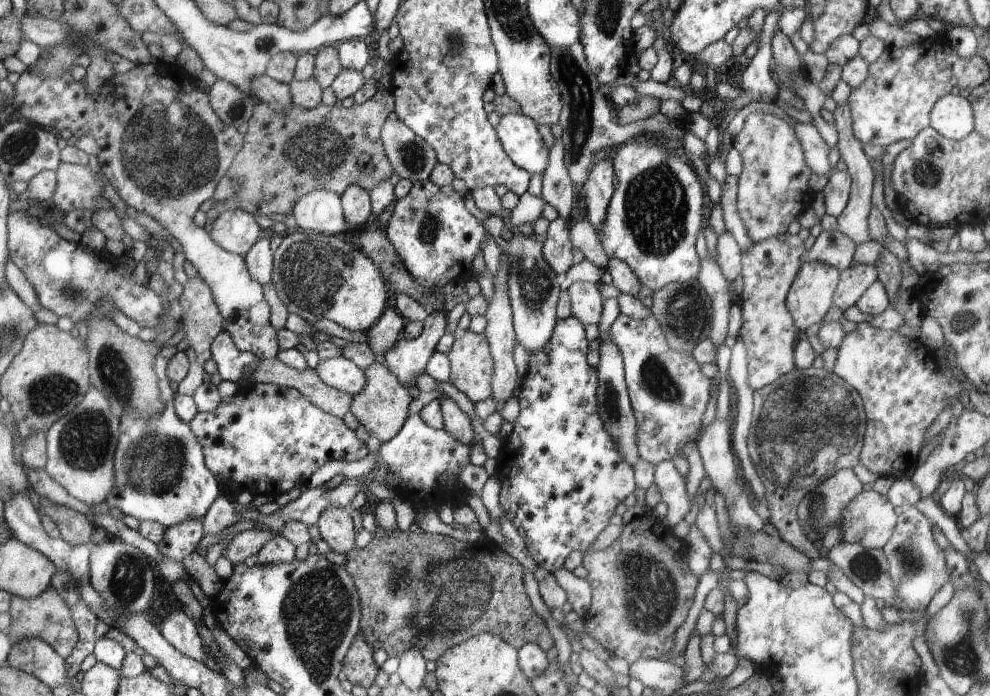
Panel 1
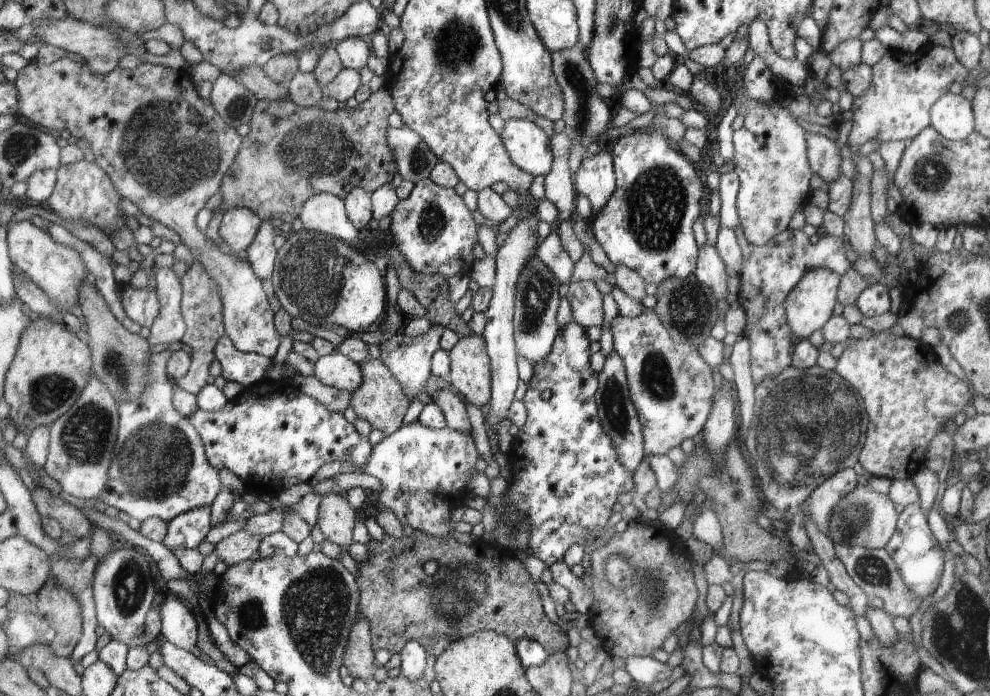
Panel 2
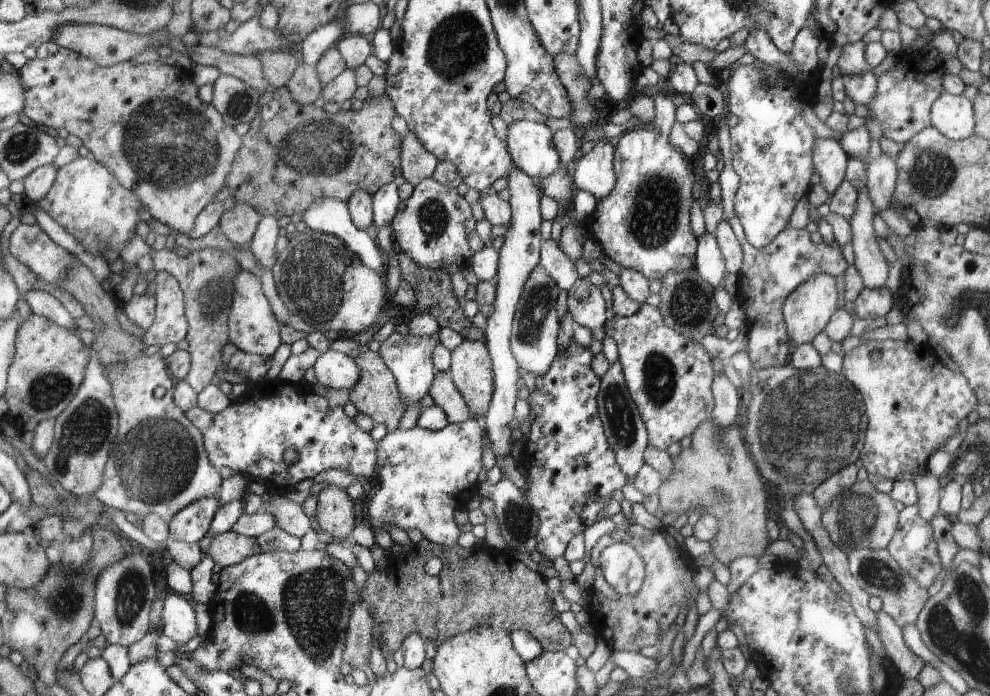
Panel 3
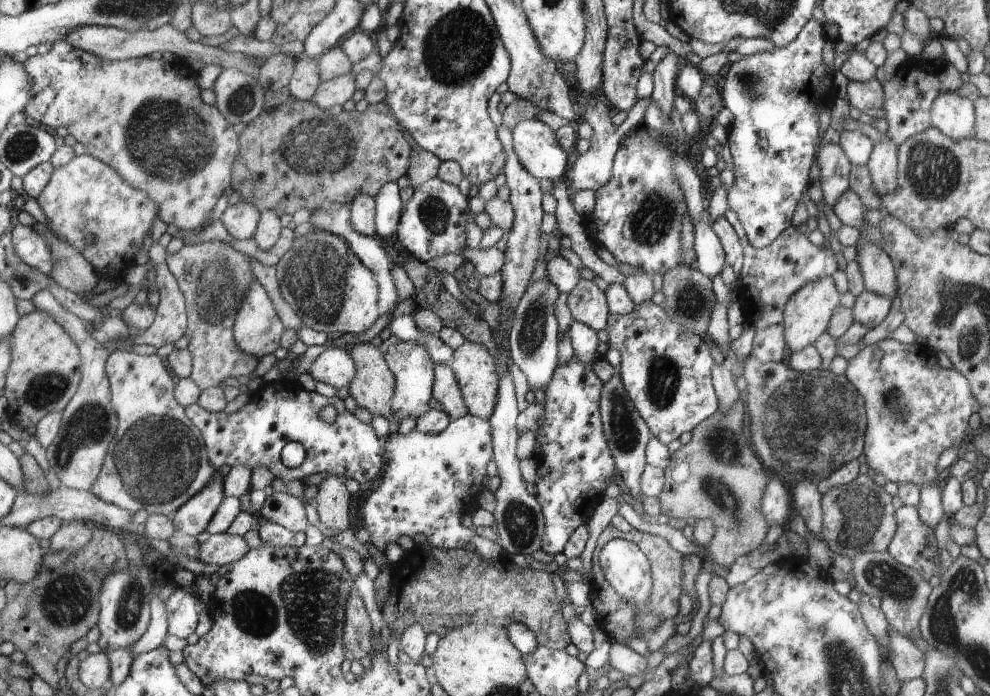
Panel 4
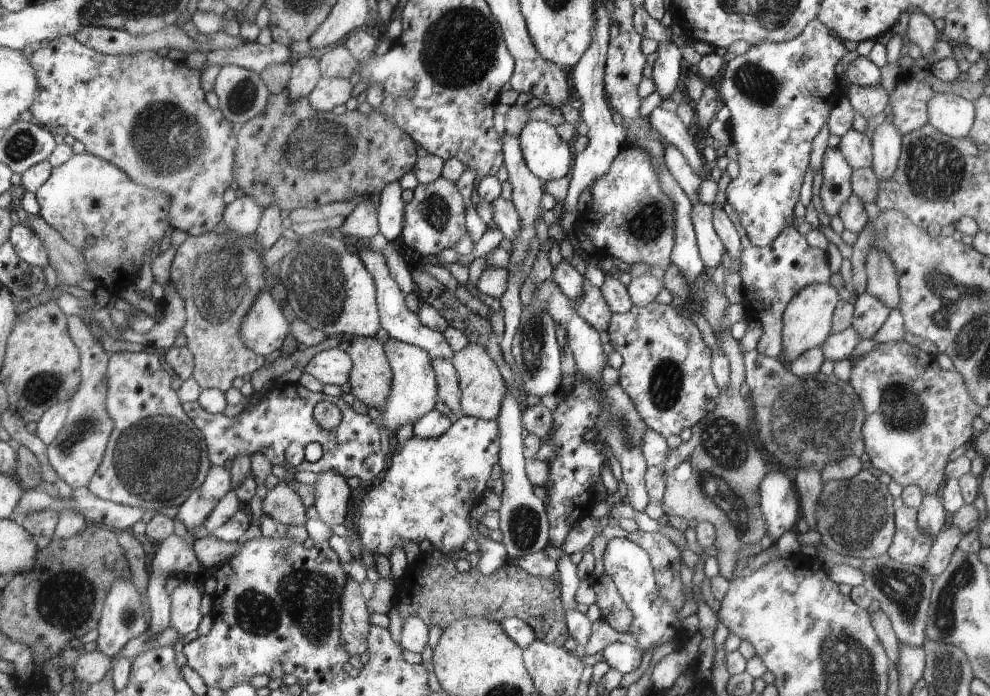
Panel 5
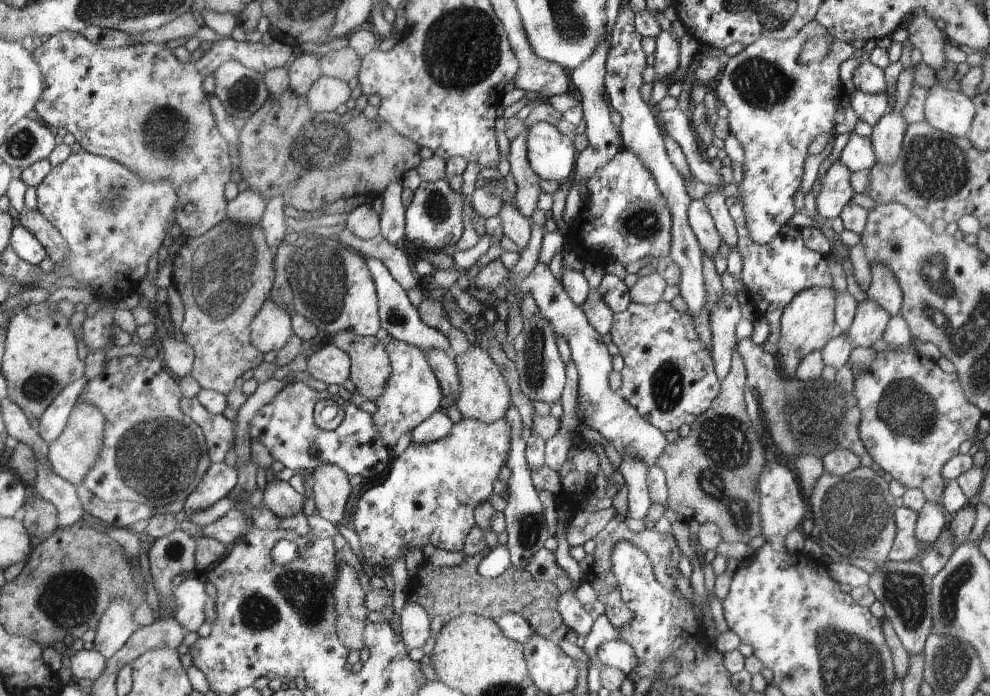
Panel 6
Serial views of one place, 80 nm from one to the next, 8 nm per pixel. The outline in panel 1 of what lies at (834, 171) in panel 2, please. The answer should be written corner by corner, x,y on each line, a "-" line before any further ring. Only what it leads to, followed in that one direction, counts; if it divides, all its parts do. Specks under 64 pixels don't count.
796,123
793,129
801,142
805,161
811,171
828,178
831,169
830,162
828,162
830,148
820,137
816,126
812,123

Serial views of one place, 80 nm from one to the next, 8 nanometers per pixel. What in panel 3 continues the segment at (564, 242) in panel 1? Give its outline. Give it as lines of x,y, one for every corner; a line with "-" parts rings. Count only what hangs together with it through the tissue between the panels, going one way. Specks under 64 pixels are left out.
548,239
541,244
539,265
548,271
561,290
568,290
579,278
574,261
562,252
558,243

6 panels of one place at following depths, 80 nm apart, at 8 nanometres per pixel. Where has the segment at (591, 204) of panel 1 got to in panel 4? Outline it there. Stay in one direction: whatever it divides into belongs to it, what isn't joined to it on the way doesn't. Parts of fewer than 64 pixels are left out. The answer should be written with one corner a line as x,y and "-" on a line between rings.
649,95
640,97
636,104
631,108
627,119
616,126
611,123
608,106
603,103
603,99
596,99
595,97
587,98
587,102
582,103
580,110
579,120
585,120
594,129
592,137
589,139
591,142
589,150
584,154
576,154
571,159
570,167
568,169
567,181
570,188
570,194
574,194
576,191
584,189
590,189
596,192
599,188
602,188
613,175
613,162
615,159
616,151
620,146
621,140
627,137
630,133
634,132
637,128
642,126
643,116
647,106
654,103

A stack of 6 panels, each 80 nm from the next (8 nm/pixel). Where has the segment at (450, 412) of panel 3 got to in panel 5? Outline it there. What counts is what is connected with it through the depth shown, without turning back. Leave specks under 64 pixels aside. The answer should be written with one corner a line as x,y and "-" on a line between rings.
432,359
438,379
438,400
444,402
454,414
461,410
461,386
457,372
450,360

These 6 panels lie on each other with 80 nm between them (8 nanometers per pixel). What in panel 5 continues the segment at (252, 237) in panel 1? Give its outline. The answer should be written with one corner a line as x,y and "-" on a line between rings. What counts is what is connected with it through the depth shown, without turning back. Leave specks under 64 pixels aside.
244,195
227,206
223,224
234,235
254,236
263,212
253,198

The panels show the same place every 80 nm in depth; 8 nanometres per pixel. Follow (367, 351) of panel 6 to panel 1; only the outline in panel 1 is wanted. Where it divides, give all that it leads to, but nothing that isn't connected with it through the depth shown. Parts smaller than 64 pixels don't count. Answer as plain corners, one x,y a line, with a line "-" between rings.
374,362
364,368
367,375
367,385
363,392
353,396
350,411
356,416
359,424
366,428
369,436
378,436
380,442
391,441
400,432
409,417
408,405
413,398
402,381
390,368

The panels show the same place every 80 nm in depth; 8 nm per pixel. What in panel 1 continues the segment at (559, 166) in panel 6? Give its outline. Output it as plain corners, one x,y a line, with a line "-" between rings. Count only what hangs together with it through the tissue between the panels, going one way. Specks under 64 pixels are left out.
522,113
501,116
497,134
504,150
516,166
532,175
543,173
549,163
549,148
545,147
539,124

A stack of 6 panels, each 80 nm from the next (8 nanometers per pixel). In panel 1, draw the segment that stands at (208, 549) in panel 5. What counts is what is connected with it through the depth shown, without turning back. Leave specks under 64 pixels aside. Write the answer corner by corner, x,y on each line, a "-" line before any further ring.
256,527
240,532
230,540
228,548
222,552
222,557
228,558
233,565
243,563
248,556
258,554
272,536
276,534

